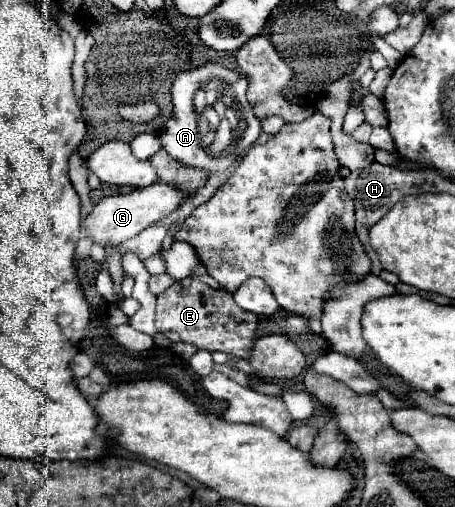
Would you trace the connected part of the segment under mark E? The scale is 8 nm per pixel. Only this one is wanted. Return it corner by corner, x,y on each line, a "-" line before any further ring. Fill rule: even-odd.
196,276
174,282
174,286
158,294
156,328
172,342
190,342
208,352
224,352
248,360
256,340
256,324
258,318
236,306
230,292
222,288
214,290

